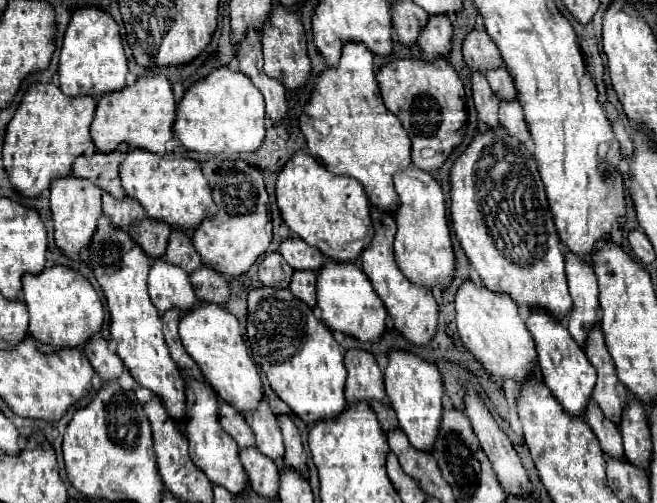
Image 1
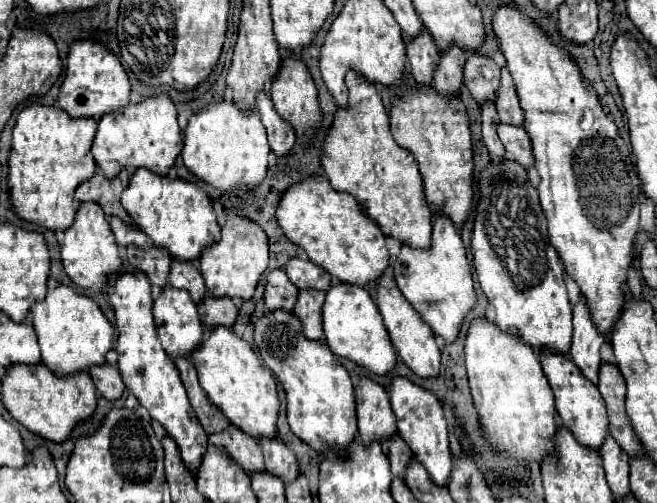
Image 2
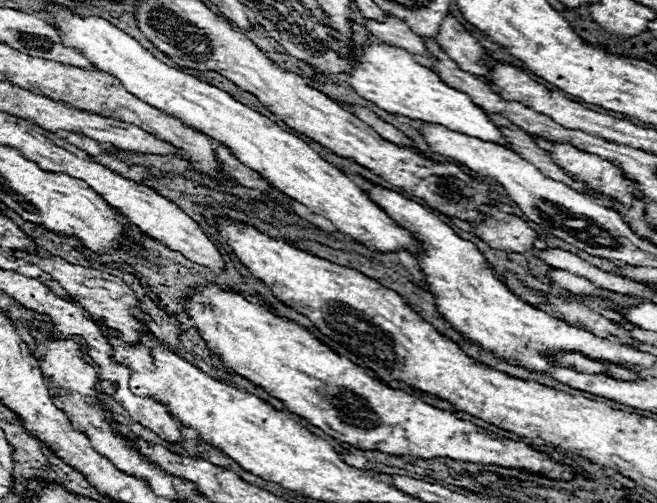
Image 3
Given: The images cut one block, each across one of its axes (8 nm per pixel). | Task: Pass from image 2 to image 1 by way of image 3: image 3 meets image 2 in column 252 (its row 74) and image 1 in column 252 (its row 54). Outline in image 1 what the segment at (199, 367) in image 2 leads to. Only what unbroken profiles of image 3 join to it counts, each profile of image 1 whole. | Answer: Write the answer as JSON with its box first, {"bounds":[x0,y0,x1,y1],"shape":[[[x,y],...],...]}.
{"bounds":[180,304,264,414],"shape":[[[198,304],[196,308],[188,310],[180,320],[180,340],[186,352],[202,370],[204,380],[224,402],[234,406],[240,414],[258,410],[258,404],[264,398],[264,386],[258,368],[250,358],[236,316],[216,304]]]}

